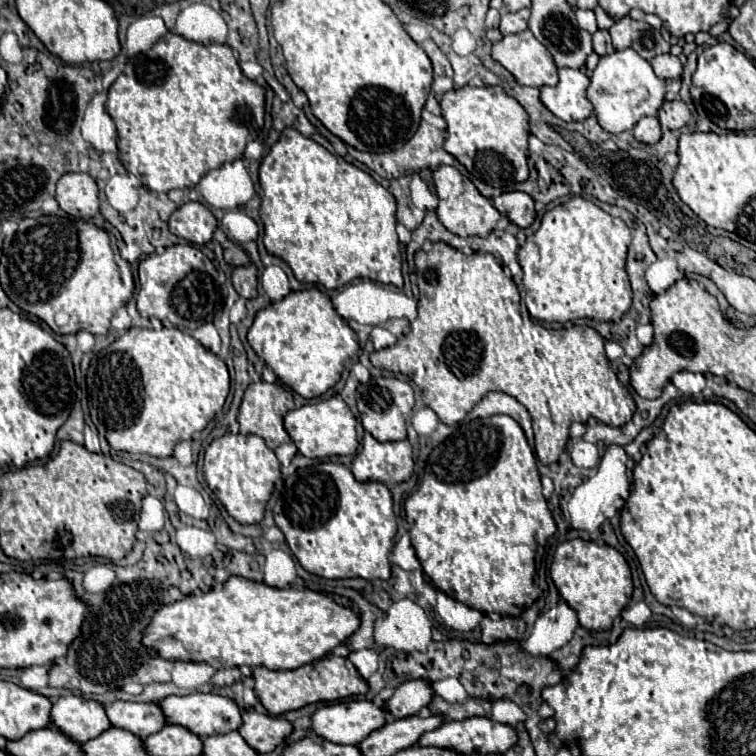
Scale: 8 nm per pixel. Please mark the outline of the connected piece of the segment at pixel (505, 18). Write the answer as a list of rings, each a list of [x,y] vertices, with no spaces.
[[[520,10],[520,12],[506,12],[502,14],[502,22],[500,22],[500,32],[502,34],[518,34],[524,32],[528,28],[528,18],[530,18],[530,10]]]

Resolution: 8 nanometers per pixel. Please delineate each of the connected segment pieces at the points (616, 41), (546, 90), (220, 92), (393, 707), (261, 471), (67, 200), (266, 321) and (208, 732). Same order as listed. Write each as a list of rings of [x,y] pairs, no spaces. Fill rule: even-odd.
[[[630,16],[616,20],[616,24],[608,32],[612,36],[612,46],[616,50],[634,48],[644,60],[652,60],[658,54],[670,52],[670,44],[662,38],[660,30],[652,28],[646,22],[632,20]]]
[[[560,68],[558,70],[558,84],[556,86],[544,86],[540,90],[542,104],[558,118],[572,122],[572,120],[586,120],[594,106],[586,98],[586,88],[590,84],[590,78],[572,68]]]
[[[166,32],[148,52],[124,66],[108,90],[106,106],[118,130],[118,154],[126,170],[138,176],[148,190],[166,194],[176,188],[194,188],[206,172],[244,158],[246,144],[256,140],[264,126],[264,102],[264,88],[240,74],[230,46],[202,46],[174,32]]]
[[[410,680],[410,684],[400,684],[392,698],[386,700],[386,712],[394,718],[406,718],[418,714],[432,700],[432,690],[426,680]]]
[[[224,434],[216,438],[204,454],[204,476],[226,512],[240,524],[258,524],[272,496],[274,482],[280,478],[280,462],[260,436]]]
[[[64,174],[56,184],[60,208],[74,218],[92,218],[98,214],[98,186],[88,174]]]
[[[318,288],[290,292],[290,296],[278,300],[278,302],[272,302],[264,310],[260,310],[252,328],[248,330],[248,344],[266,362],[266,366],[278,376],[278,380],[284,386],[298,392],[302,398],[318,398],[328,388],[332,388],[340,380],[344,360],[350,358],[352,354],[356,354],[360,348],[358,336],[354,334],[354,330],[346,324],[346,320],[342,316],[338,316],[330,298],[324,292],[320,292]]]
[[[188,694],[188,696],[168,696],[164,700],[158,702],[158,708],[164,716],[166,724],[176,724],[176,726],[184,726],[188,732],[192,732],[194,736],[206,738],[206,736],[214,736],[214,734],[226,734],[232,730],[238,730],[240,724],[240,708],[224,696],[216,696],[216,694]]]

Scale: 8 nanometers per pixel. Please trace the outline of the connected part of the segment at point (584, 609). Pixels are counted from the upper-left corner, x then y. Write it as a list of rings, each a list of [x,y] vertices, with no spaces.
[[[580,538],[562,542],[554,552],[550,576],[566,604],[576,610],[578,622],[586,630],[608,630],[614,618],[620,616],[620,612],[632,598],[630,568],[622,554],[608,544],[600,546],[596,542],[586,542]]]

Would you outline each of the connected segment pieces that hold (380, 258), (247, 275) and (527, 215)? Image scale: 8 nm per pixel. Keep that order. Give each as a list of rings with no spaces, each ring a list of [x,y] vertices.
[[[286,128],[260,164],[260,186],[260,218],[264,222],[266,252],[282,258],[292,268],[298,282],[322,284],[328,290],[342,288],[356,278],[368,278],[396,288],[404,286],[402,254],[396,234],[396,198],[370,174],[330,154],[298,130]]]
[[[248,264],[248,266],[242,266],[242,268],[236,268],[232,272],[232,284],[236,288],[236,292],[250,300],[250,298],[256,298],[258,296],[258,270],[254,264]]]
[[[504,192],[498,198],[492,198],[492,204],[502,216],[506,214],[508,220],[520,228],[528,228],[536,218],[534,200],[524,192]]]

